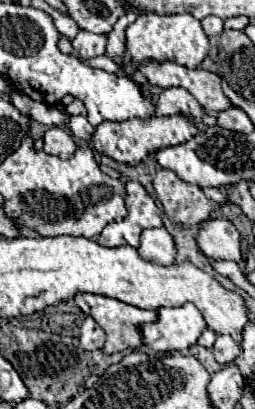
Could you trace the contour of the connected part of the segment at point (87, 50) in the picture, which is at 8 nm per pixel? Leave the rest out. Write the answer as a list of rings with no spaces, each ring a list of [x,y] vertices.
[[[79,30],[79,34],[73,40],[73,48],[81,60],[89,60],[89,58],[105,54],[105,42],[107,42],[107,36]]]

